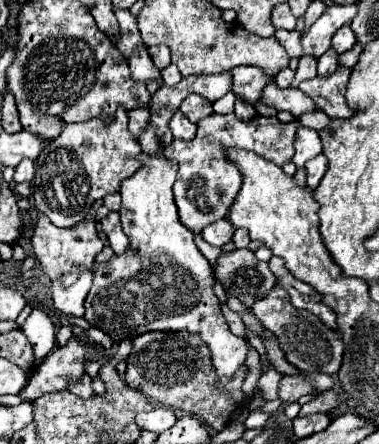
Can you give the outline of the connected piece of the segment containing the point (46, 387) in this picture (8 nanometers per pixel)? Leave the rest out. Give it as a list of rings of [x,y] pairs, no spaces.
[[[72,338],[66,346],[52,350],[38,368],[32,370],[26,388],[20,392],[24,402],[34,402],[46,392],[68,390],[68,380],[78,380],[84,374],[84,362],[96,350]]]

